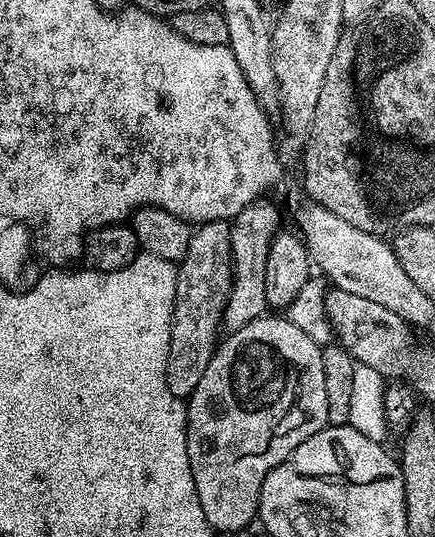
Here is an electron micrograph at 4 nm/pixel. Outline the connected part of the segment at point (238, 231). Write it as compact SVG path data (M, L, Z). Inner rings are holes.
M260 200L252 206L241 208L235 218L230 219L231 227L231 291L223 309L224 331L240 330L253 320L264 317L269 307L265 300L265 264L271 241L281 230L279 210L268 200Z

